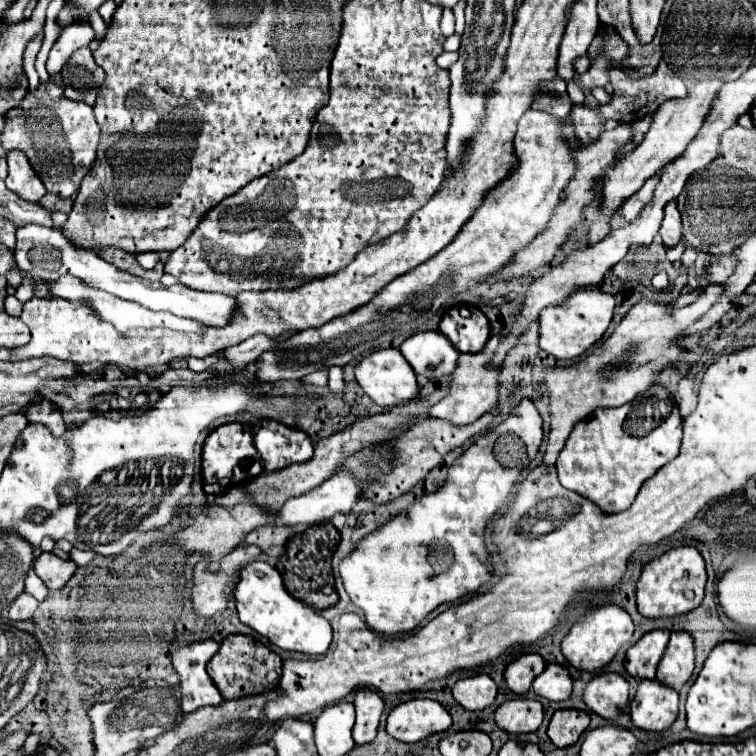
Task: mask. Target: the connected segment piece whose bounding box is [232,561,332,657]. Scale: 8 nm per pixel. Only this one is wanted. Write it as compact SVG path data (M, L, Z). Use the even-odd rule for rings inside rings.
M254 561L244 565L240 571L240 581L236 583L234 591L236 611L242 623L258 631L260 635L268 637L272 645L286 649L286 651L300 651L306 655L322 655L330 647L332 641L332 627L330 623L310 605L294 599L282 583L280 573L264 561ZM260 571L260 577L256 575Z

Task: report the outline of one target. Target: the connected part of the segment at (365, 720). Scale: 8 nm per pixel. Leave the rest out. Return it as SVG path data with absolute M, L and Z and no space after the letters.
M360 689L354 697L356 707L356 725L354 725L354 741L358 745L370 743L376 737L376 729L384 711L384 701L378 693L370 689Z

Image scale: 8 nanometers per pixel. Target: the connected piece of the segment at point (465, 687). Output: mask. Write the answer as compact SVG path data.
M474 675L460 679L452 687L454 699L468 711L480 711L494 703L496 699L496 683L488 675Z

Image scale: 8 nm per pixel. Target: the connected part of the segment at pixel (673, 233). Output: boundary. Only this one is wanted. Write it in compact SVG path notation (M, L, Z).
M674 201L666 205L666 215L660 227L660 239L664 247L676 247L682 239L682 221L680 221L680 211Z

